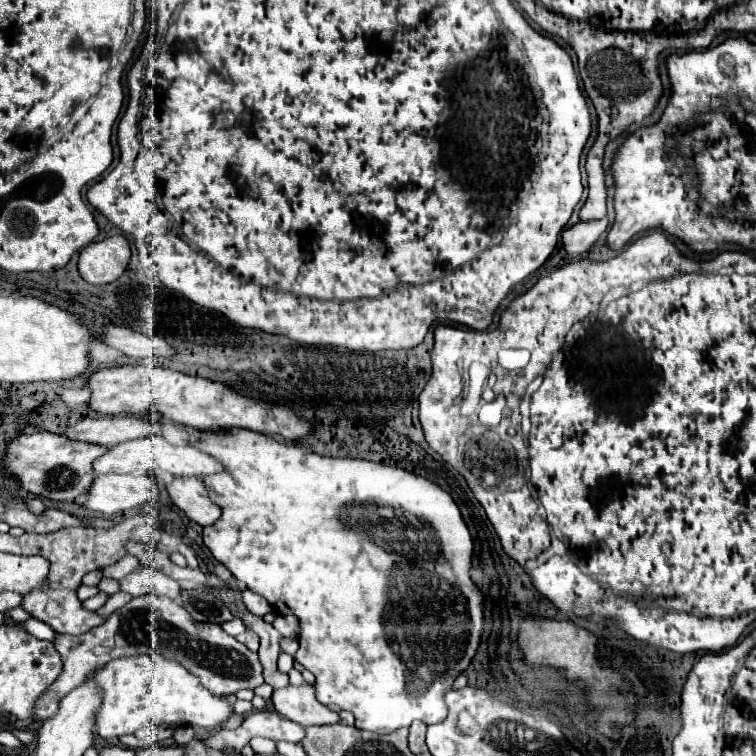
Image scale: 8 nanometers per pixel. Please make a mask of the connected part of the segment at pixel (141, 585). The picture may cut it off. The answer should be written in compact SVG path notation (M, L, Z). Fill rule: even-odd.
M139 567L133 573L129 573L127 577L123 577L121 589L131 593L133 597L153 593L153 595L165 595L169 599L177 599L181 595L181 587L175 579L171 579L151 567L145 567L145 569Z

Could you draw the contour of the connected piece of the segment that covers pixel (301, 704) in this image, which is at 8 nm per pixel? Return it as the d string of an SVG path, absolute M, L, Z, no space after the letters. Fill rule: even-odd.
M303 683L299 687L287 685L285 689L277 689L277 691L273 691L271 701L279 715L283 715L303 727L333 725L333 723L341 721L335 711L327 709L325 705L321 705L315 699L315 687L309 683Z

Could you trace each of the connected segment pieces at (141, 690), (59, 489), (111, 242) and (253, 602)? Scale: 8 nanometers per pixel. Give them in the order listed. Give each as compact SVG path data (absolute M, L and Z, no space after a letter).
M133 655L115 659L97 673L97 683L103 689L103 705L97 717L97 733L103 739L135 733L147 723L217 727L233 713L227 699L213 695L181 663L163 655Z
M39 431L33 435L21 435L21 439L13 439L13 443L9 443L5 455L5 471L19 477L23 489L33 495L53 501L75 501L79 495L91 489L95 479L93 461L103 453L107 453L107 449L101 445L73 441L65 435Z
M113 235L83 247L79 253L79 273L91 285L113 283L125 271L129 259L129 241L123 235Z
M243 589L243 603L253 615L259 615L259 617L263 617L267 613L275 613L275 609L271 607L269 601L265 601L261 595L257 595L257 593L249 591L249 589Z

